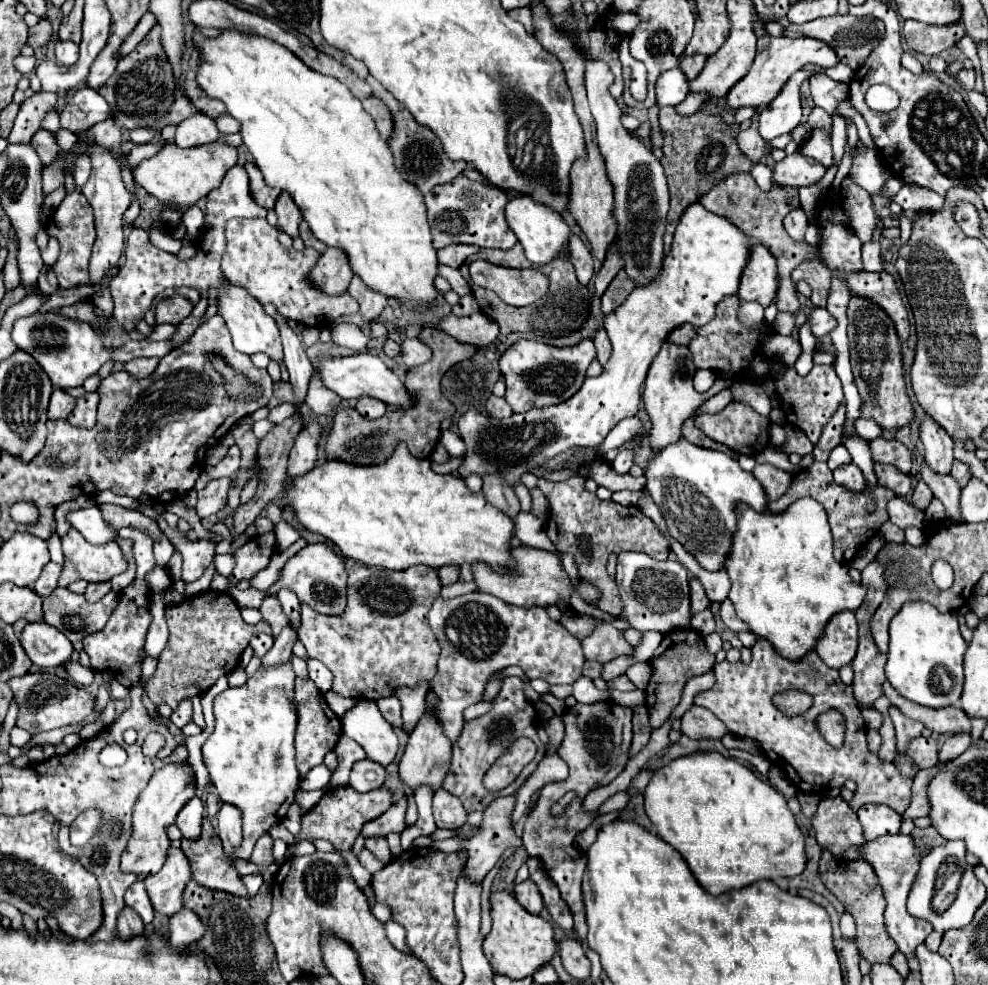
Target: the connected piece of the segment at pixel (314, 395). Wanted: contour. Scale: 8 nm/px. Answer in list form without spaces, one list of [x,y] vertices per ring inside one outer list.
[[[313,376],[311,384],[309,384],[309,392],[307,392],[307,400],[305,402],[313,410],[313,414],[321,416],[321,414],[329,414],[329,412],[337,410],[341,398],[335,396],[335,392],[327,390],[317,376]]]

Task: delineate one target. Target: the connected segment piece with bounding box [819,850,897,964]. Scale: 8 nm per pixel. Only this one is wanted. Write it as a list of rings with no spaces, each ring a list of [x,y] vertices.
[[[823,850],[821,860],[819,860],[819,876],[825,888],[835,894],[843,904],[845,910],[855,918],[857,924],[857,950],[861,958],[869,960],[871,964],[883,962],[887,964],[891,956],[897,952],[897,944],[889,938],[885,924],[883,924],[883,912],[885,912],[885,898],[877,880],[877,874],[871,864],[867,862],[849,862],[849,860],[839,860],[831,856],[831,852]]]

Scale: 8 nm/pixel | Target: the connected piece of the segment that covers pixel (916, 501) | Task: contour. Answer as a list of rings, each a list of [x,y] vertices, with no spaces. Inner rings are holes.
[[[919,480],[917,486],[915,486],[915,490],[913,490],[913,496],[911,496],[909,502],[911,502],[911,506],[921,508],[921,512],[925,512],[927,506],[929,506],[929,502],[931,502],[931,498],[933,498],[931,488],[929,488],[923,480]]]

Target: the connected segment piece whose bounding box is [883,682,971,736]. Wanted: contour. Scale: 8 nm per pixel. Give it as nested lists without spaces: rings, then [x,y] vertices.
[[[887,682],[883,684],[883,694],[905,716],[923,722],[933,732],[939,732],[939,734],[945,734],[945,736],[969,734],[971,732],[971,722],[961,708],[949,706],[949,708],[935,710],[935,708],[923,708],[919,704],[911,704],[911,700],[903,700],[903,696],[899,696],[899,692],[895,692],[895,688],[891,688],[891,684],[887,684]]]

